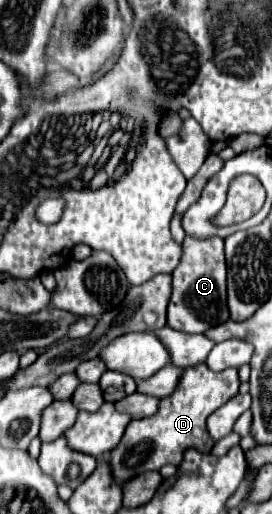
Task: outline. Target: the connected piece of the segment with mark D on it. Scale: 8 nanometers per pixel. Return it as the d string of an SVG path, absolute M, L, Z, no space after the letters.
M196 365L196 369L184 371L184 381L180 381L180 389L172 393L172 397L164 397L156 415L146 419L134 419L120 445L114 447L106 459L112 477L116 483L124 485L144 471L160 471L160 467L172 463L180 465L184 453L188 449L196 449L200 453L210 453L214 441L206 433L206 417L222 407L228 399L238 393L238 371L228 369L224 373L212 373L206 365Z

